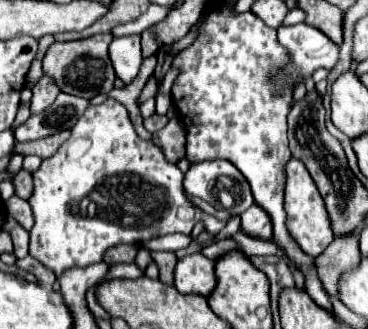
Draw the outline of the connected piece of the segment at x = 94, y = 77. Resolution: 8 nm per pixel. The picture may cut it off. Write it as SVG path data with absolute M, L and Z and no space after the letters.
M99 33L79 41L53 43L43 57L43 73L49 75L57 83L57 87L69 95L93 99L97 93L109 93L115 81L115 71L107 55L111 39L113 39L111 33Z

